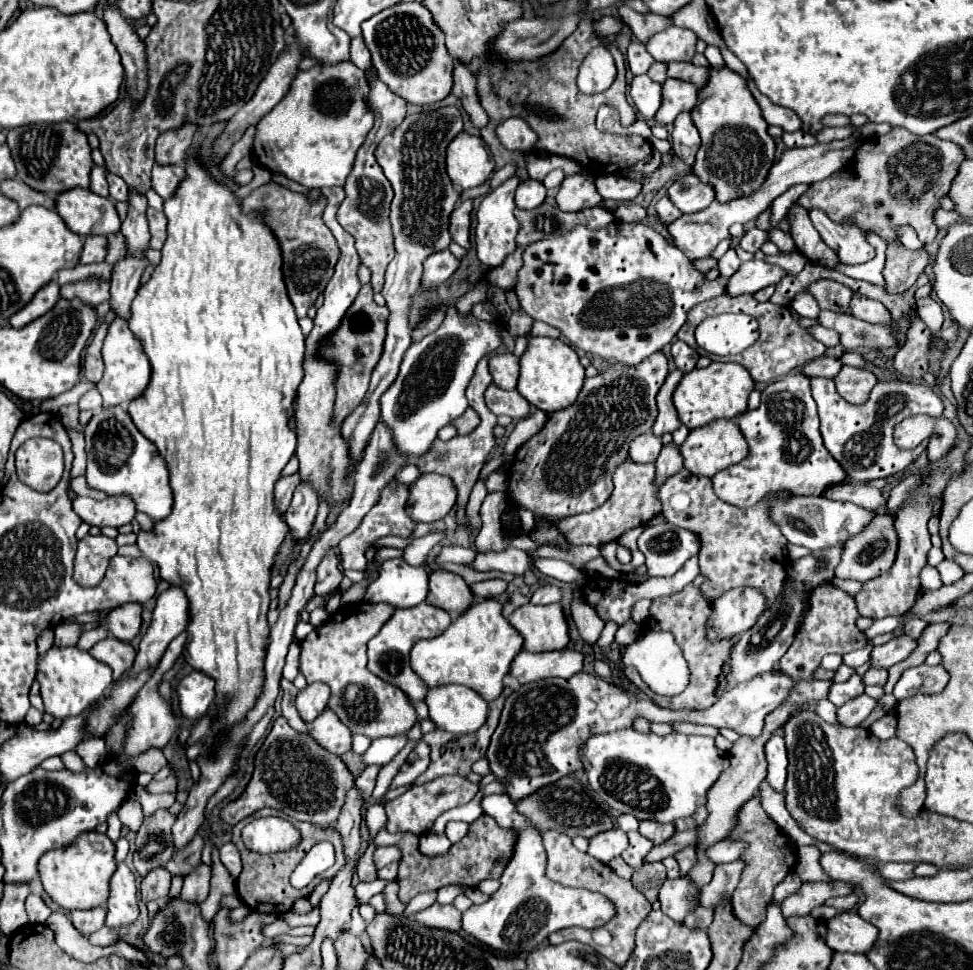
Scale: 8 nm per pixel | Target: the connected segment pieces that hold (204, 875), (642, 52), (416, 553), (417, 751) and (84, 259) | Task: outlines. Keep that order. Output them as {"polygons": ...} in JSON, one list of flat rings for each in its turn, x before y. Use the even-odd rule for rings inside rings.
{"polygons":[[[205,862,195,866,185,876,185,884,183,884,183,890,181,890,183,900,203,902,207,898,207,894,209,894,209,878,211,878,211,868]],[[631,42,627,48,627,60,629,60,629,70,639,76,645,74,649,70,649,66,653,64,651,54,645,50,645,46,641,42]],[[439,532,427,534,423,538,413,538,409,542,409,546,403,550,403,560,411,566,423,566,423,562,427,560,431,548,435,544,439,544,443,538,445,538,445,534,439,534]],[[420,741,409,754,407,762,401,766,401,770,393,779,389,790,414,782,427,770,430,762,430,748,425,742]],[[87,236,81,252,81,264,103,262,107,256,107,238,105,236]]]}

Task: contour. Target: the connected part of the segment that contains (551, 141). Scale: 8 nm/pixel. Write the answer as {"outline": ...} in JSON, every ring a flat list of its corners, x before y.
{"outline":[[591,20,579,22,577,30,563,40,555,54,541,62,491,62,477,78,477,94,481,106,489,116,489,126,499,126,511,116,521,116,539,136,533,152,549,152,575,160,583,170,591,174,617,174,639,160,651,156,653,148,649,140,637,135,605,134,595,128,595,116,601,104,627,104,625,100,625,62,621,52,611,46,611,56,617,62,617,78,609,90,587,96,577,88,577,72,591,48,601,40,593,34]]}

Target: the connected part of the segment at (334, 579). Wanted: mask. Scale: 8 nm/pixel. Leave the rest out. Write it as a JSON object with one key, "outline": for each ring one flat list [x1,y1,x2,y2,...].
{"outline":[[337,546,329,548,327,554,321,558,317,566,317,582,315,582,315,594,323,596,327,592,333,592,341,584,341,572,339,572,339,558,337,558]]}

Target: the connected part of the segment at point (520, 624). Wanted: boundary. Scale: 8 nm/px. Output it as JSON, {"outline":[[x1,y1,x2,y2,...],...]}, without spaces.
{"outline":[[523,604,511,616,509,624,525,638,525,650,547,652,563,650,569,644,569,628,561,604]]}

